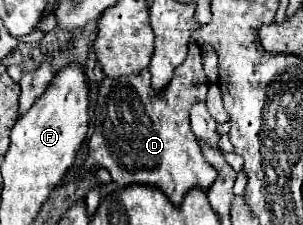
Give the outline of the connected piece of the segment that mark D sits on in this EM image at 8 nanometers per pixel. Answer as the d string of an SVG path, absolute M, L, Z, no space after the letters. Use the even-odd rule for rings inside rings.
M196 42L190 44L188 58L166 90L154 92L150 86L150 72L140 76L122 76L118 80L106 78L98 90L96 126L90 138L88 166L102 166L110 172L116 188L130 184L146 184L162 190L174 206L180 206L192 188L210 190L218 172L204 162L198 138L190 128L190 106L206 98L209 82L203 69L203 56ZM154 104L158 108L154 108Z

